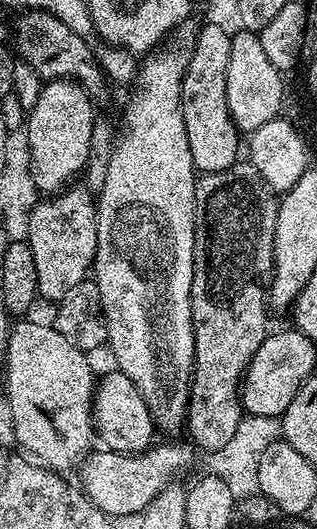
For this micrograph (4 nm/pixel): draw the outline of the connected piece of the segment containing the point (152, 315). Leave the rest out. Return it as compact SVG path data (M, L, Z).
M188 21L179 24L173 34L158 49L144 54L137 67L135 82L130 88L131 96L127 99L127 108L123 111L123 136L115 140L113 161L109 161L109 170L105 172L105 185L97 193L97 253L93 264L93 278L101 293L103 316L107 322L107 343L115 354L114 366L137 385L145 405L149 405L149 413L153 417L156 428L160 432L175 431L187 422L187 398L191 395L191 369L195 366L195 338L193 337L193 321L191 320L191 289L193 285L193 261L195 260L195 185L197 172L193 165L193 153L189 153L189 137L185 133L185 117L181 89L183 75L187 72L189 57L195 44L196 24Z

